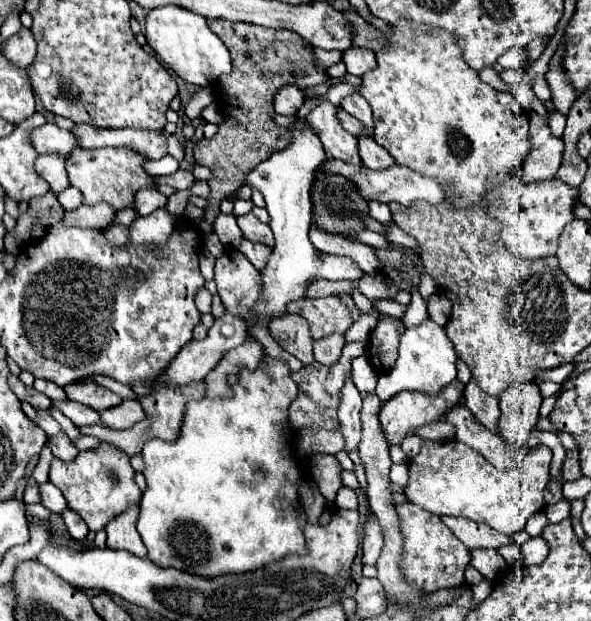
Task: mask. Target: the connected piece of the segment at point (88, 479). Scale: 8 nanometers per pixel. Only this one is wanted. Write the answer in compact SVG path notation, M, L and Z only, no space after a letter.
M101 444L97 450L87 450L87 452L81 452L75 460L71 462L63 462L63 460L57 460L53 458L53 464L51 464L51 474L49 474L49 480L63 492L65 500L67 500L67 506L71 510L75 510L89 526L89 530L101 530L105 528L105 524L109 520L113 520L117 514L121 514L125 508L129 508L131 504L139 502L141 500L141 490L137 488L137 484L133 482L133 476L135 476L135 470L131 468L129 464L129 456L125 452L121 452L119 448L111 446L111 444Z

